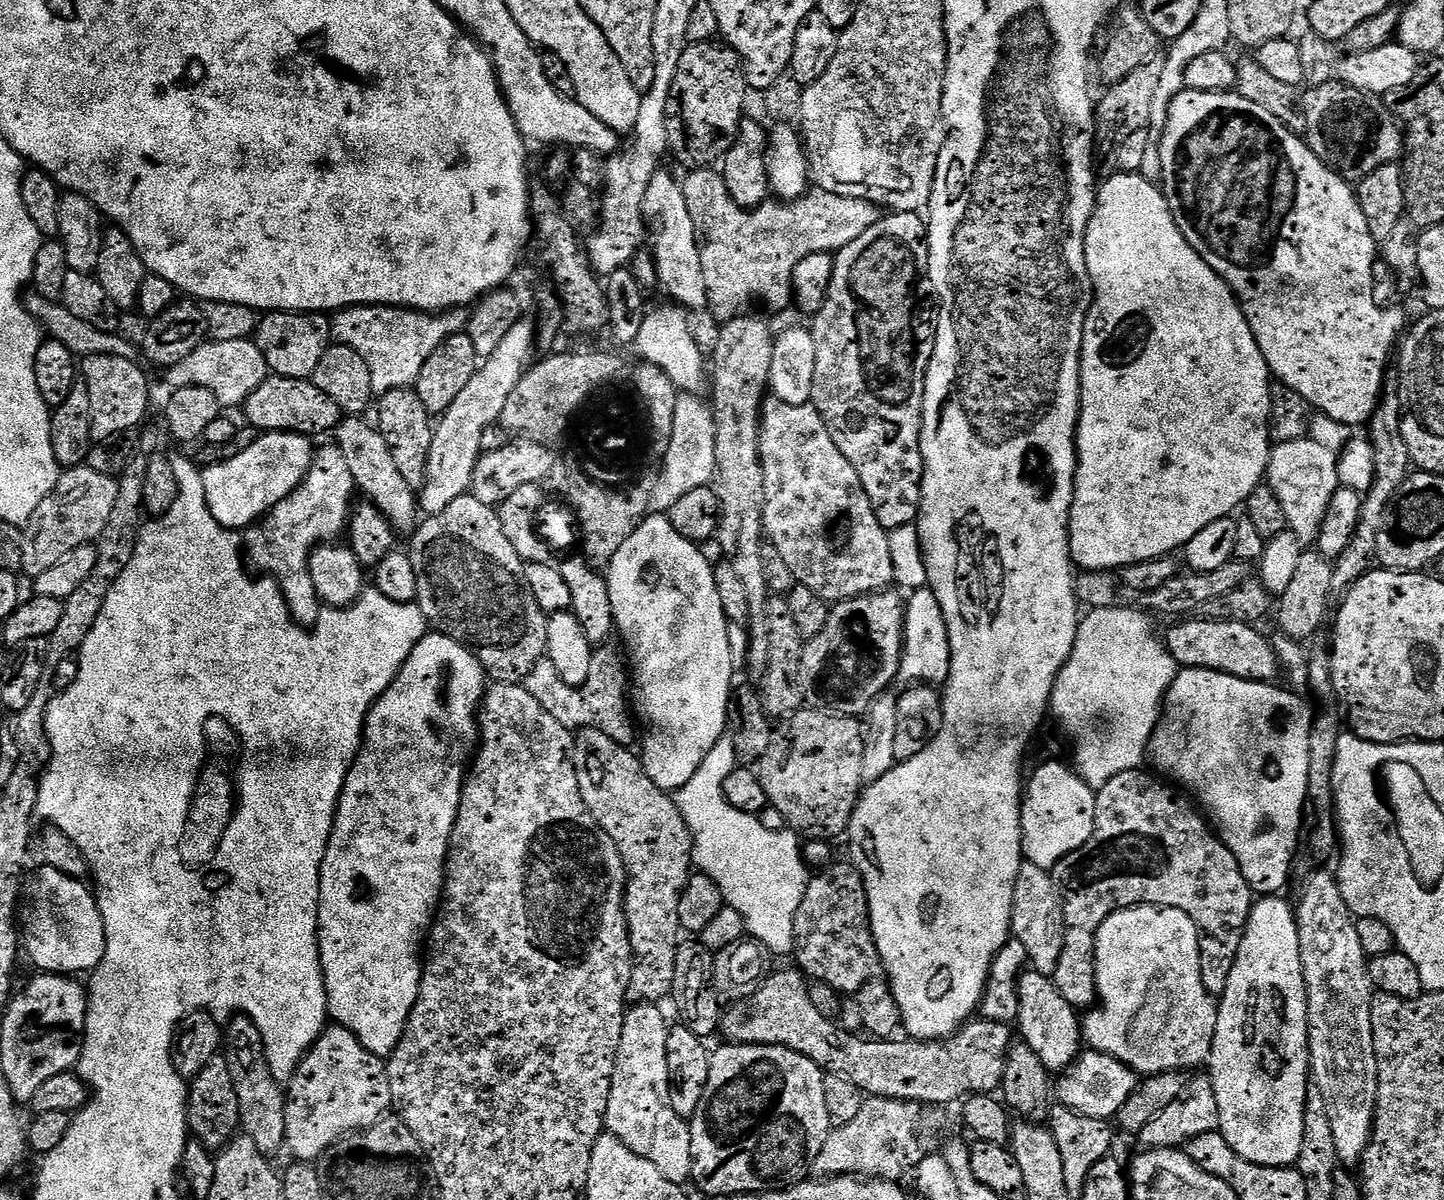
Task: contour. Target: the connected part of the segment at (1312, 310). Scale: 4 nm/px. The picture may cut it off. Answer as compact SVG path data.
M1180 92L1170 102L1170 116L1164 126L1164 133L1158 136L1158 147L1162 158L1162 191L1168 200L1178 230L1198 250L1198 254L1212 269L1228 283L1240 301L1244 316L1248 319L1250 330L1268 363L1268 371L1279 383L1290 390L1298 390L1302 398L1312 405L1319 415L1334 418L1334 422L1353 426L1367 425L1379 407L1385 388L1385 377L1389 371L1388 359L1393 359L1394 349L1405 331L1404 312L1400 308L1379 308L1376 305L1376 292L1372 289L1372 275L1376 268L1372 263L1378 260L1378 241L1366 226L1366 214L1356 199L1353 185L1334 170L1330 170L1297 133L1290 131L1274 114L1270 114L1258 102L1241 96L1239 92Z

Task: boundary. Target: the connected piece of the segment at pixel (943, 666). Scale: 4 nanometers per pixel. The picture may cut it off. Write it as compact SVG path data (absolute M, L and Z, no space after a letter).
M921 586L906 600L904 619L904 650L900 657L899 683L904 686L940 686L950 674L950 638L938 598L931 588Z

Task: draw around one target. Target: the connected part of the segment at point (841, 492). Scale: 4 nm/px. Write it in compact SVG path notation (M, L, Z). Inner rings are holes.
M775 398L765 399L764 411L760 414L760 461L766 478L764 535L767 543L775 547L790 566L797 585L809 587L827 602L854 600L893 587L896 560L888 541L889 529L878 522L858 470L848 461L846 454L834 446L826 422L822 422L811 402L788 405Z

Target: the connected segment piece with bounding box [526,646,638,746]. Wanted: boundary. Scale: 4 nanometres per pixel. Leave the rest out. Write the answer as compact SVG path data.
M600 646L593 651L592 665L590 666L590 678L586 680L583 688L572 688L554 670L554 662L546 658L539 660L530 672L526 681L526 687L538 702L558 722L562 722L567 728L579 730L582 728L593 728L602 730L602 734L610 734L614 742L625 746L635 745L638 740L638 728L632 725L632 716L628 713L628 696L630 700L630 668L625 657L620 656L612 646Z

